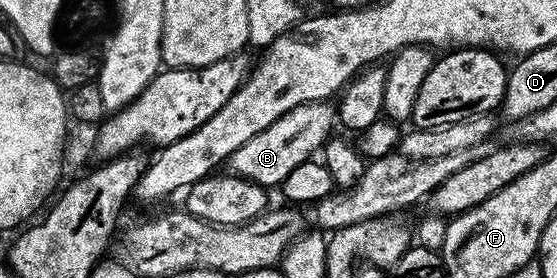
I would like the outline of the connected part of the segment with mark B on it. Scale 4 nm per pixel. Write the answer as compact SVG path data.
M314 101L301 107L293 107L293 111L281 115L281 119L269 123L265 131L257 131L257 135L253 135L249 143L241 143L241 147L233 151L229 158L230 172L264 187L282 186L293 167L301 167L301 163L312 160L322 150L332 136L331 128L336 128L336 125L336 106L327 101Z

